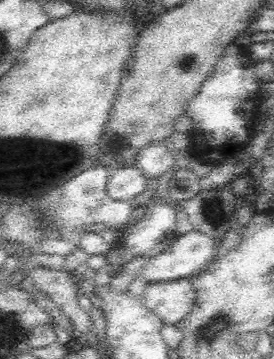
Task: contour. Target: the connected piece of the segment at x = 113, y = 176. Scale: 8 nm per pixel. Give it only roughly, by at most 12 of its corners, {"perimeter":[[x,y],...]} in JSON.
{"perimeter":[[135,165],[109,173],[106,192],[130,203],[147,189],[148,176]]}

